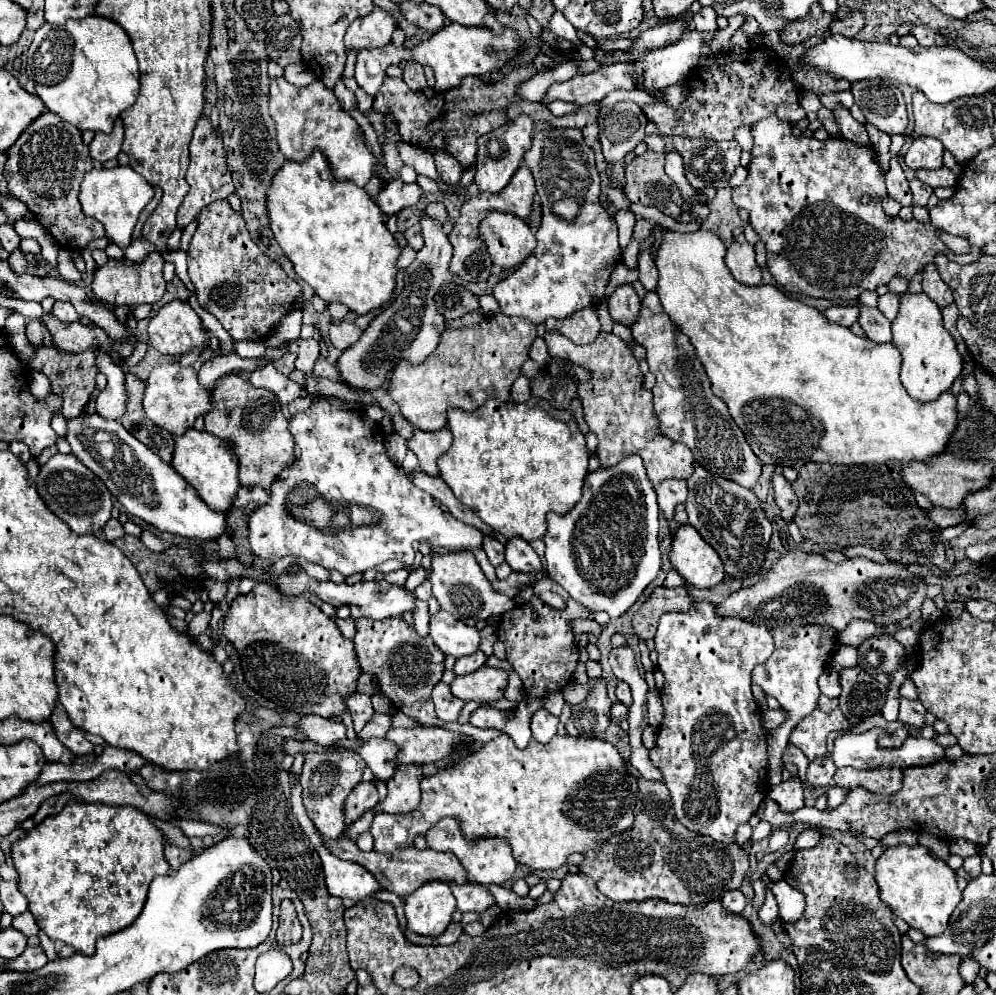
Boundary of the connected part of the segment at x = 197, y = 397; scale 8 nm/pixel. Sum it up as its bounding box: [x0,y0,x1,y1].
[143,364,211,436]

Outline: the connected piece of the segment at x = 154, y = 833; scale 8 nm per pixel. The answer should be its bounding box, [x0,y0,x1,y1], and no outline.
[11,800,171,956]

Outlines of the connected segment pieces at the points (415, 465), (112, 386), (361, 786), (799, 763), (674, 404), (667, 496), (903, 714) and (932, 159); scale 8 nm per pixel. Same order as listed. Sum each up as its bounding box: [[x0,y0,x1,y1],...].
[[401,452,419,478],[95,350,127,420],[344,782,379,826],[783,744,815,790],[631,292,761,488],[655,480,687,534],[899,698,927,728],[905,138,943,170]]

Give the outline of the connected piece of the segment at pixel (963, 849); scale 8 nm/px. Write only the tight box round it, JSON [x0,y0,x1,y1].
[949,840,979,858]

